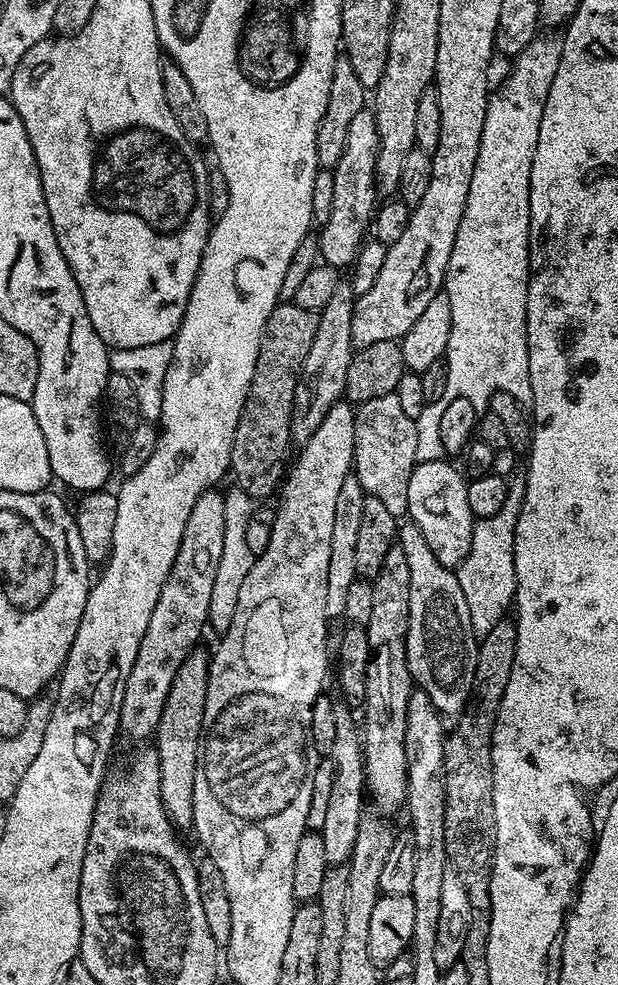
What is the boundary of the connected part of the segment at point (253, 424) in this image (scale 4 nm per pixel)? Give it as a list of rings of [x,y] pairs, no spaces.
[[[295,302],[277,304],[264,327],[258,362],[254,366],[254,378],[238,418],[238,430],[234,430],[234,446],[230,450],[231,479],[236,479],[237,486],[248,496],[268,496],[275,488],[277,491],[285,479],[284,459],[288,451],[294,448],[294,390],[298,386],[306,354],[310,354],[314,330],[318,330],[317,313]]]

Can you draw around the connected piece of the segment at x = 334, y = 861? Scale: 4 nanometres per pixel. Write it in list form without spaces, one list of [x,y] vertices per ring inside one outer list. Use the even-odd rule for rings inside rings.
[[[337,703],[334,710],[334,750],[331,762],[334,766],[334,786],[330,790],[330,806],[326,806],[326,818],[318,829],[326,849],[326,862],[330,866],[347,863],[358,838],[358,826],[366,815],[366,777],[364,774],[364,746],[358,720],[352,717],[353,709],[347,703]]]

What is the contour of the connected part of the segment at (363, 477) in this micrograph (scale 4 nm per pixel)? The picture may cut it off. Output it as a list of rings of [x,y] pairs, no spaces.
[[[395,392],[382,394],[382,398],[370,398],[370,402],[359,405],[355,413],[352,455],[355,476],[365,493],[378,498],[378,502],[382,502],[382,506],[386,506],[390,514],[398,518],[407,517],[406,493],[410,491],[410,474],[416,469],[418,457],[421,455],[417,421],[411,420],[403,412]]]

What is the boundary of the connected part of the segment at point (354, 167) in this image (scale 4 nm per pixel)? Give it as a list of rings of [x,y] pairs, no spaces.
[[[365,110],[350,121],[350,130],[346,134],[346,150],[342,150],[342,158],[338,158],[335,169],[332,172],[334,178],[334,206],[330,206],[330,218],[319,229],[320,260],[337,270],[351,269],[356,263],[359,254],[370,229],[373,227],[373,217],[378,209],[376,195],[376,155],[378,154],[378,126],[376,117],[371,111]]]

